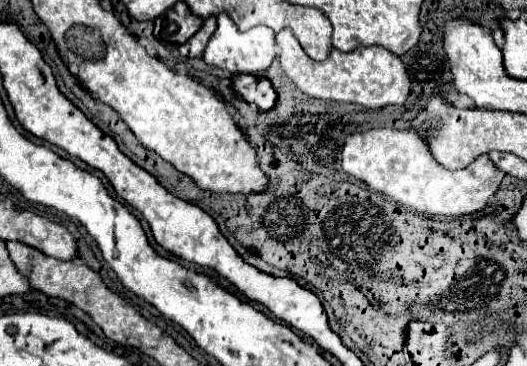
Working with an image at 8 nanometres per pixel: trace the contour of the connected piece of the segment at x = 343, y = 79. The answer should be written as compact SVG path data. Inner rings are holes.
M289 29L277 33L277 45L281 49L281 67L285 75L309 97L357 103L367 109L381 109L387 105L403 105L411 93L411 79L405 65L395 53L387 51L385 47L357 47L349 53L333 49L327 61L315 63L311 61L311 57L307 57Z

